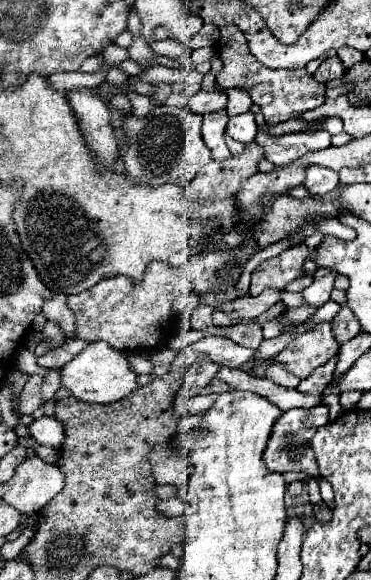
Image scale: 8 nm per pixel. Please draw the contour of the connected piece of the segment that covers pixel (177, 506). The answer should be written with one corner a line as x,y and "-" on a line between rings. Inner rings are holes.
169,497
169,499
159,499
157,511
165,515
183,515
185,513
185,503
179,497

